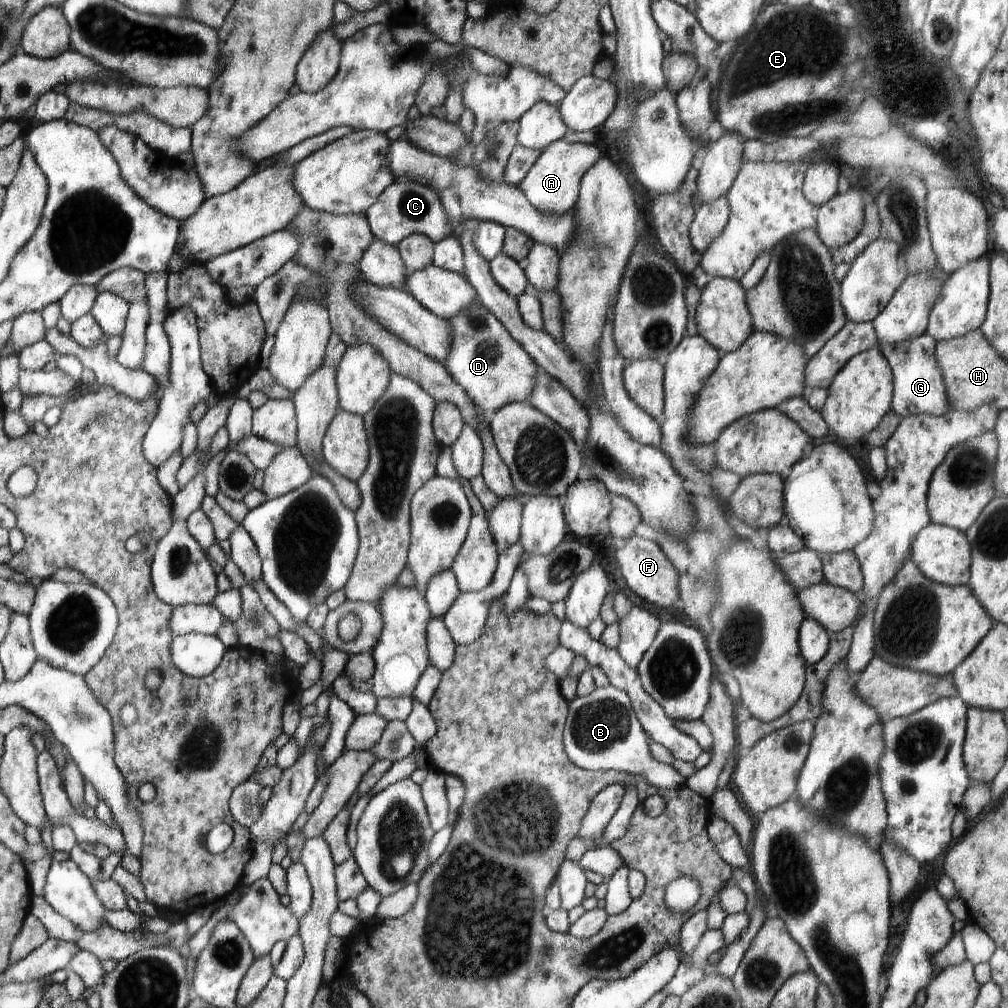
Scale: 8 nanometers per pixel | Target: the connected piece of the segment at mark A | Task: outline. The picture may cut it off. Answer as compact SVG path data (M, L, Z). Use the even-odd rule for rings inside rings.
M558 139L558 142L553 142L546 150L540 152L526 178L516 187L543 213L568 213L574 210L577 203L581 178L598 160L600 160L600 150L596 148L596 144Z

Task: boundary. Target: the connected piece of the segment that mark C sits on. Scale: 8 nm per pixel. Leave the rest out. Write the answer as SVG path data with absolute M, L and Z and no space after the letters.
M406 178L396 179L381 194L380 200L368 210L367 218L375 238L394 246L410 235L426 235L437 243L452 234L448 212L438 191Z

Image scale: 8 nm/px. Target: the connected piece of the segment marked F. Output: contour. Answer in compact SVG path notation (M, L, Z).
M634 534L627 539L623 548L616 548L616 558L618 558L618 566L622 568L624 580L630 590L640 598L644 598L646 602L656 604L660 608L670 608L674 606L676 600L681 598L680 575L677 567L670 562L669 557L656 541Z

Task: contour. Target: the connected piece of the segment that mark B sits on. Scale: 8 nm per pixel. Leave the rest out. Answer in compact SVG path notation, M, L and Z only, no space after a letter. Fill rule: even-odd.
M610 684L596 687L592 693L570 701L570 712L565 720L564 745L566 754L582 769L644 775L652 786L661 789L686 785L686 779L672 765L665 765L652 757L648 736L629 696Z

